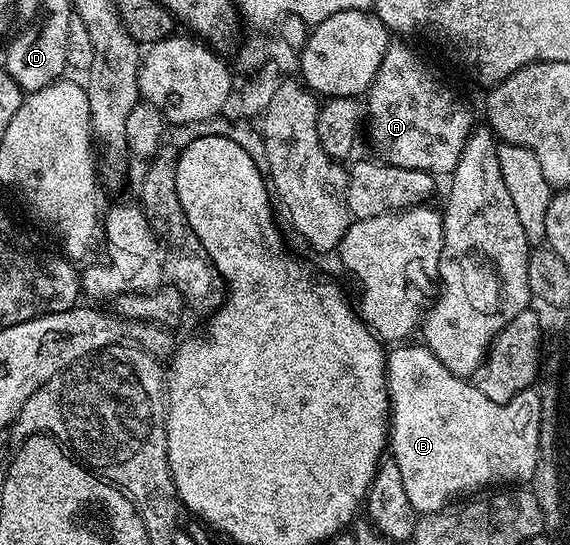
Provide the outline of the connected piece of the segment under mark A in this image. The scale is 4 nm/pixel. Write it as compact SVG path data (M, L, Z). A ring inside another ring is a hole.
M397 39L389 44L387 51L383 55L383 63L379 65L379 71L375 75L375 79L371 83L367 94L367 133L369 129L369 141L373 144L373 149L380 160L385 161L388 165L394 165L395 167L407 167L408 169L418 169L424 173L432 173L434 175L452 174L454 167L459 163L459 155L463 155L463 147L467 143L467 139L473 133L475 128L475 122L473 122L473 113L469 110L469 105L452 89L449 85L444 85L431 70L425 66L425 61L412 49L409 45L404 45L404 40Z

